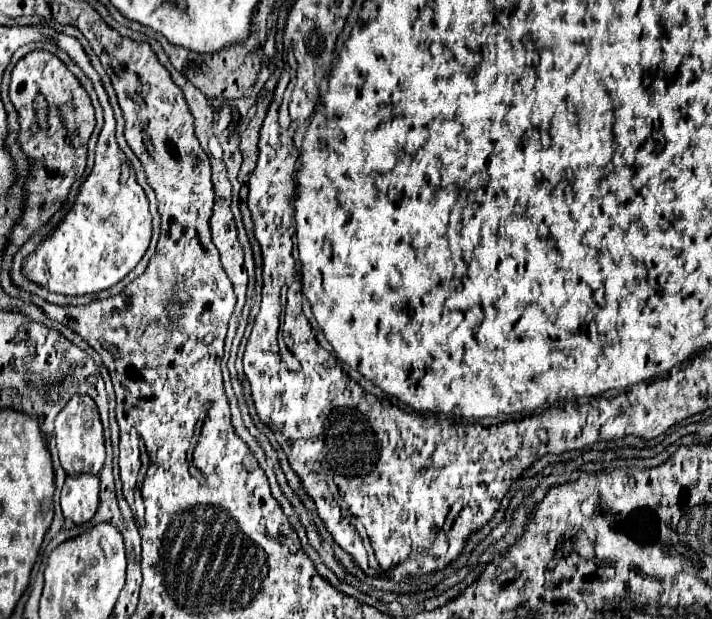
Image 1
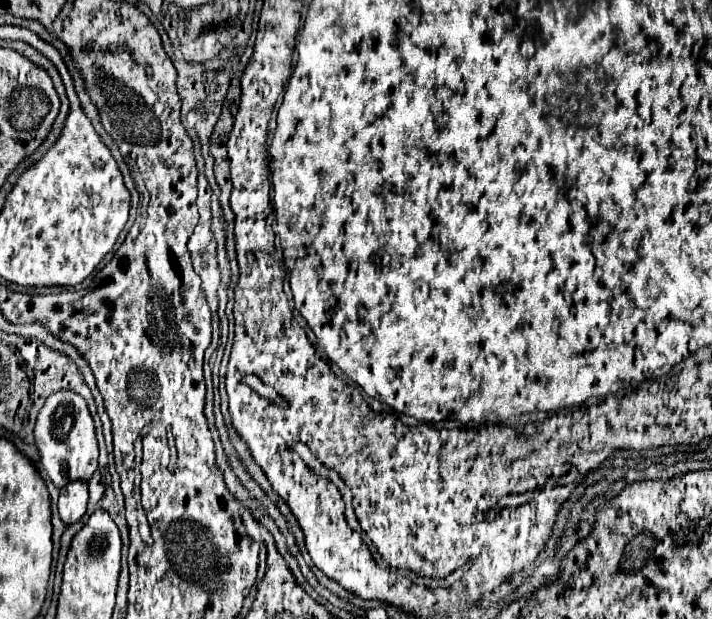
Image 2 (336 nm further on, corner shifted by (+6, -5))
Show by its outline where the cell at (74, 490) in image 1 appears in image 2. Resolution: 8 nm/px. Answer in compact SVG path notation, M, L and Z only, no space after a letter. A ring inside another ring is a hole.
M86 481L68 483L66 487L60 489L60 499L58 499L60 519L66 525L78 523L86 513L86 503L88 503L88 483Z

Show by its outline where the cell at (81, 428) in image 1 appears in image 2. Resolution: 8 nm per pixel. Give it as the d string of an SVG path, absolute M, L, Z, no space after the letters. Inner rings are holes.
M58 391L48 397L36 419L36 447L40 451L42 465L56 487L64 487L70 481L88 481L98 467L98 443L94 433L94 421L90 417L86 401L72 391Z

